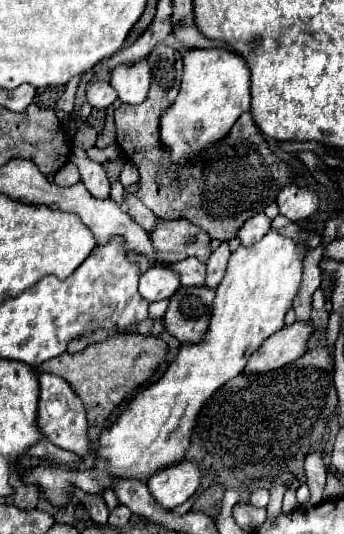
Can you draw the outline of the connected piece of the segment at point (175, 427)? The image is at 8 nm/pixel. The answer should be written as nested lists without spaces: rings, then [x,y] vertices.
[[[270,230],[252,246],[238,246],[216,288],[210,330],[202,340],[182,344],[178,356],[170,362],[162,378],[150,388],[134,394],[126,408],[122,408],[118,420],[102,430],[94,466],[86,470],[70,466],[36,466],[18,470],[20,478],[26,484],[38,486],[54,508],[64,510],[68,502],[72,502],[74,488],[102,496],[104,490],[114,488],[116,480],[138,478],[148,482],[158,470],[184,460],[204,404],[218,388],[244,370],[252,352],[258,350],[266,338],[284,326],[284,316],[288,308],[292,308],[292,300],[302,280],[302,260],[306,252],[306,244],[296,244],[296,240],[286,238],[276,230]]]

